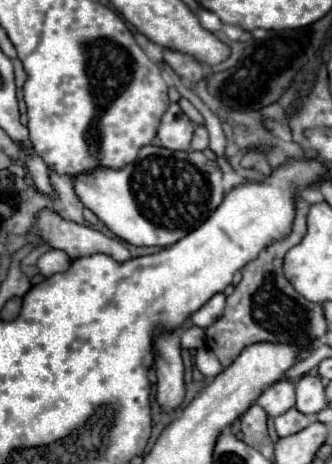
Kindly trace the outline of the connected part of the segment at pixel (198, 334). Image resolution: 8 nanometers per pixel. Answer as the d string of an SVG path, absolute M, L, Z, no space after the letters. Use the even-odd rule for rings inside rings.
M191 327L181 333L181 345L183 347L203 347L205 345L205 329Z

